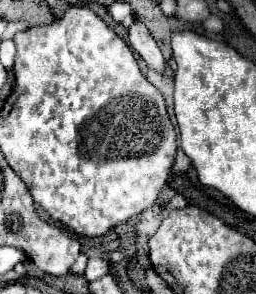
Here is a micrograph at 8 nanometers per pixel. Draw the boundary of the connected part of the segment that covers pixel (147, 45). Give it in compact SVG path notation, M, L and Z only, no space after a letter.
M135 20L133 26L129 28L129 36L127 36L131 48L147 62L149 68L155 70L163 70L165 68L165 58L157 46L157 42L153 40L153 36L149 34L149 30L145 28L143 22Z

